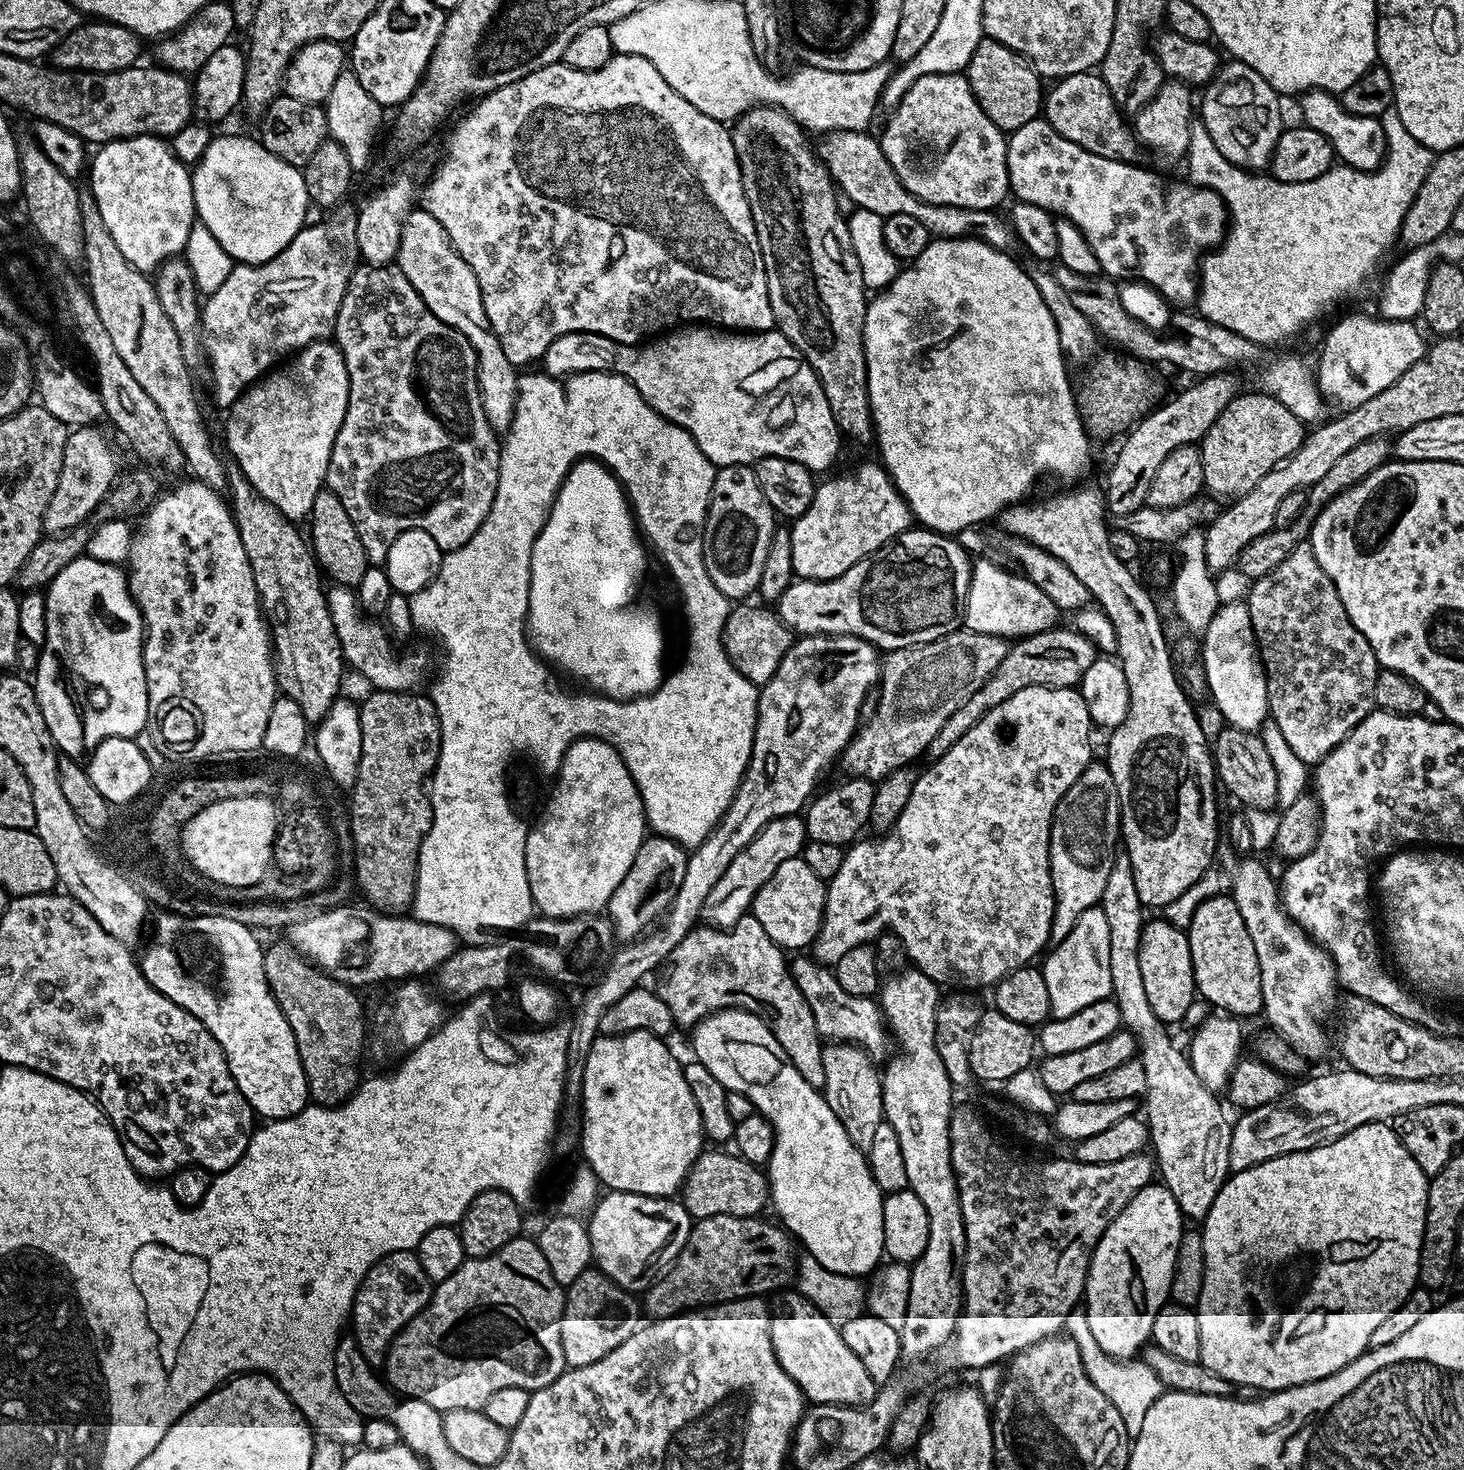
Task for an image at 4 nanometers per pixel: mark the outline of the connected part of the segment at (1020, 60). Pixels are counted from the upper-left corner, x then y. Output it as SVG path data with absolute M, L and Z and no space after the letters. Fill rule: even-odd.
M982 38L974 50L966 69L968 85L986 118L994 122L1001 132L1016 132L1026 122L1037 119L1042 112L1041 77L1036 75L1035 68L1029 61L1014 50L1002 46L1002 42Z

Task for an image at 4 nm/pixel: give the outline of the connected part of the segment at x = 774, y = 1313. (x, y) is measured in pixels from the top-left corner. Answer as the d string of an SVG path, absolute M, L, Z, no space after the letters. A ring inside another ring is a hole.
M781 1291L773 1300L776 1301L771 1301L768 1317L770 1342L782 1370L794 1378L805 1401L843 1404L850 1408L871 1404L878 1386L870 1378L866 1366L862 1366L858 1354L846 1346L839 1327L799 1291Z

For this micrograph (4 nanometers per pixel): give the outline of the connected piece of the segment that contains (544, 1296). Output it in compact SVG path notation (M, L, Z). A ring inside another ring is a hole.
M524 1234L517 1236L515 1240L506 1242L506 1246L502 1246L489 1256L465 1259L464 1264L458 1266L458 1270L454 1270L454 1274L450 1274L450 1278L441 1280L435 1285L436 1293L433 1296L431 1293L427 1303L401 1328L400 1333L393 1338L391 1344L387 1345L382 1372L385 1372L383 1375L386 1377L387 1387L391 1391L404 1398L426 1402L426 1406L434 1406L434 1410L438 1410L442 1414L450 1410L482 1410L488 1399L492 1395L498 1394L498 1390L510 1390L510 1386L518 1386L531 1394L540 1388L550 1386L550 1382L554 1382L564 1373L566 1365L562 1354L560 1319L564 1313L565 1289L556 1281L554 1274L550 1274L550 1265L546 1263L546 1257L542 1255L542 1250L536 1245L535 1239L528 1237L527 1240L526 1236Z

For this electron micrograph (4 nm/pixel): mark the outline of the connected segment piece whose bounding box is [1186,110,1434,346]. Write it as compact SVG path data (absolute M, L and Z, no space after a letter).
M1395 110L1379 117L1379 121L1381 126L1384 127L1384 133L1388 139L1388 155L1384 157L1383 164L1376 171L1360 172L1357 168L1334 166L1329 172L1314 178L1310 182L1294 182L1293 184L1279 184L1277 180L1272 179L1271 175L1253 174L1249 169L1240 168L1234 162L1230 162L1218 150L1218 146L1214 146L1214 138L1210 138L1210 134L1204 128L1203 123L1193 123L1186 157L1186 165L1188 164L1187 179L1201 188L1209 188L1218 193L1223 198L1230 217L1224 243L1211 249L1203 257L1198 268L1199 315L1212 323L1217 323L1218 326L1226 327L1227 330L1240 334L1243 338L1248 338L1250 342L1261 346L1269 346L1268 344L1276 344L1279 340L1288 340L1291 336L1298 335L1311 320L1318 319L1331 304L1336 304L1343 296L1358 291L1371 278L1372 271L1379 266L1380 259L1388 252L1388 247L1394 242L1397 243L1400 227L1406 218L1408 207L1412 205L1412 200L1418 194L1418 190L1422 186L1434 159L1432 149L1422 146L1422 142L1418 142L1418 138L1414 138L1414 134L1410 134L1410 130L1406 130L1406 126L1402 126L1402 118L1398 118Z

